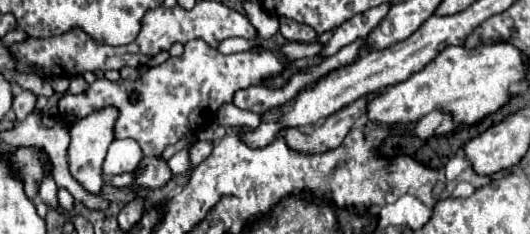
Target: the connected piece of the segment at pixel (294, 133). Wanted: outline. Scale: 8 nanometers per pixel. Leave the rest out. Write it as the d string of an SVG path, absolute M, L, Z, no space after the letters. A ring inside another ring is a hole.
M375 94L359 98L357 102L341 108L339 112L331 114L325 120L325 124L311 128L309 132L299 132L297 128L287 128L281 132L281 136L285 138L285 142L291 150L301 152L301 154L323 154L323 152L335 150L343 142L347 132L351 130L353 122L365 114L365 106L373 96Z

